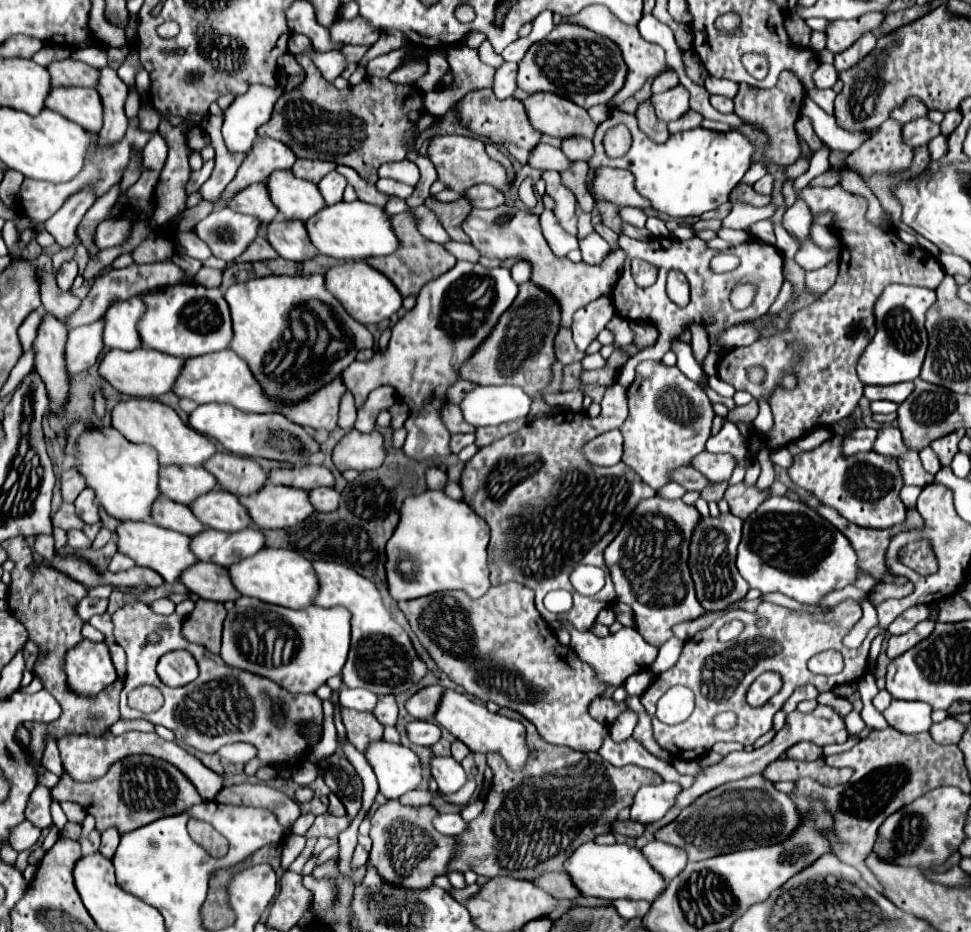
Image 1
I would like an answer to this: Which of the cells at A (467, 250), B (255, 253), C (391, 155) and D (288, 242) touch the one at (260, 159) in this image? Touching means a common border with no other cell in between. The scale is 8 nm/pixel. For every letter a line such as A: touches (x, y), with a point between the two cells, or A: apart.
A: apart
B: apart
C: touches (281, 142)
D: apart

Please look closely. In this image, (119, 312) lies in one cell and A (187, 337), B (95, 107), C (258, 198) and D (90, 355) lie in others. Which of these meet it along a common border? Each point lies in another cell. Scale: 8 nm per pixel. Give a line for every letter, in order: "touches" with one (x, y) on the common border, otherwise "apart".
A: touches (140, 319)
B: apart
C: apart
D: touches (103, 332)

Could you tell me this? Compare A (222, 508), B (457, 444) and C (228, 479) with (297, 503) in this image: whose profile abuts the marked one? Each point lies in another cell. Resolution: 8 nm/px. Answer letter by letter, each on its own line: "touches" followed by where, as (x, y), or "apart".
A: touches (246, 510)
B: apart
C: touches (255, 492)

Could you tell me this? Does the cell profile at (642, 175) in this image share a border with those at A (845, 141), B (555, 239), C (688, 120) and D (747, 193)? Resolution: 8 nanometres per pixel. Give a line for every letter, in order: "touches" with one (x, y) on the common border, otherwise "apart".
A: apart
B: apart
C: touches (685, 130)
D: touches (732, 190)

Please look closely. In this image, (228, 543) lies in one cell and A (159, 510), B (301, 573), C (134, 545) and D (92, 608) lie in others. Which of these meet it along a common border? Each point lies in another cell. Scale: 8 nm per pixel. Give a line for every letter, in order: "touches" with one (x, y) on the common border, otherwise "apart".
A: touches (198, 533)
B: touches (246, 558)
C: touches (193, 552)
D: apart

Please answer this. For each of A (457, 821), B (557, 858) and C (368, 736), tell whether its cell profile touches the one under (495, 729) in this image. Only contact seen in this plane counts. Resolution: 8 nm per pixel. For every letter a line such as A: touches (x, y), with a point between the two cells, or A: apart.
A: apart
B: touches (526, 742)
C: apart

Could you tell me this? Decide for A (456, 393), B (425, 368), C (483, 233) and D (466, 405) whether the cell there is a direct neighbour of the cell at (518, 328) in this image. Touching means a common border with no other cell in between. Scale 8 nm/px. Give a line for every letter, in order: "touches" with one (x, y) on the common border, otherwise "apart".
A: touches (469, 380)
B: touches (490, 332)
C: touches (552, 296)
D: touches (515, 385)

